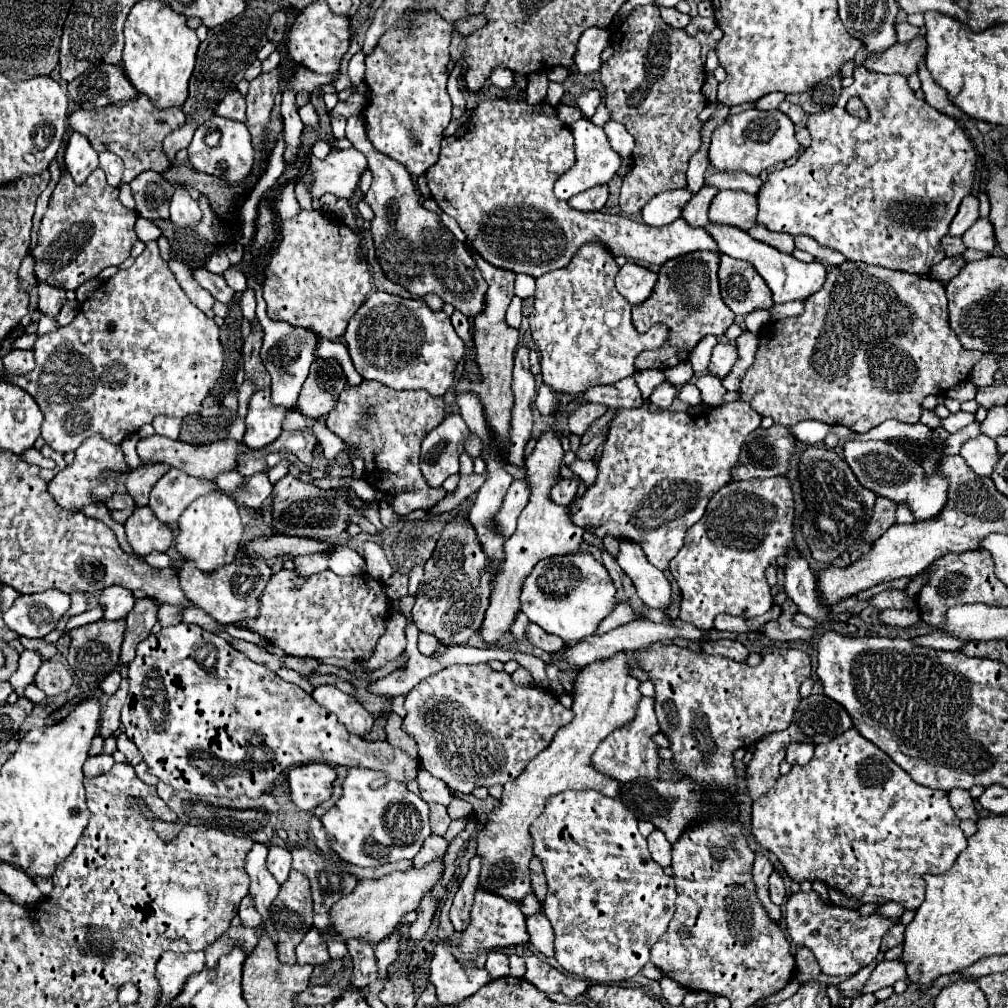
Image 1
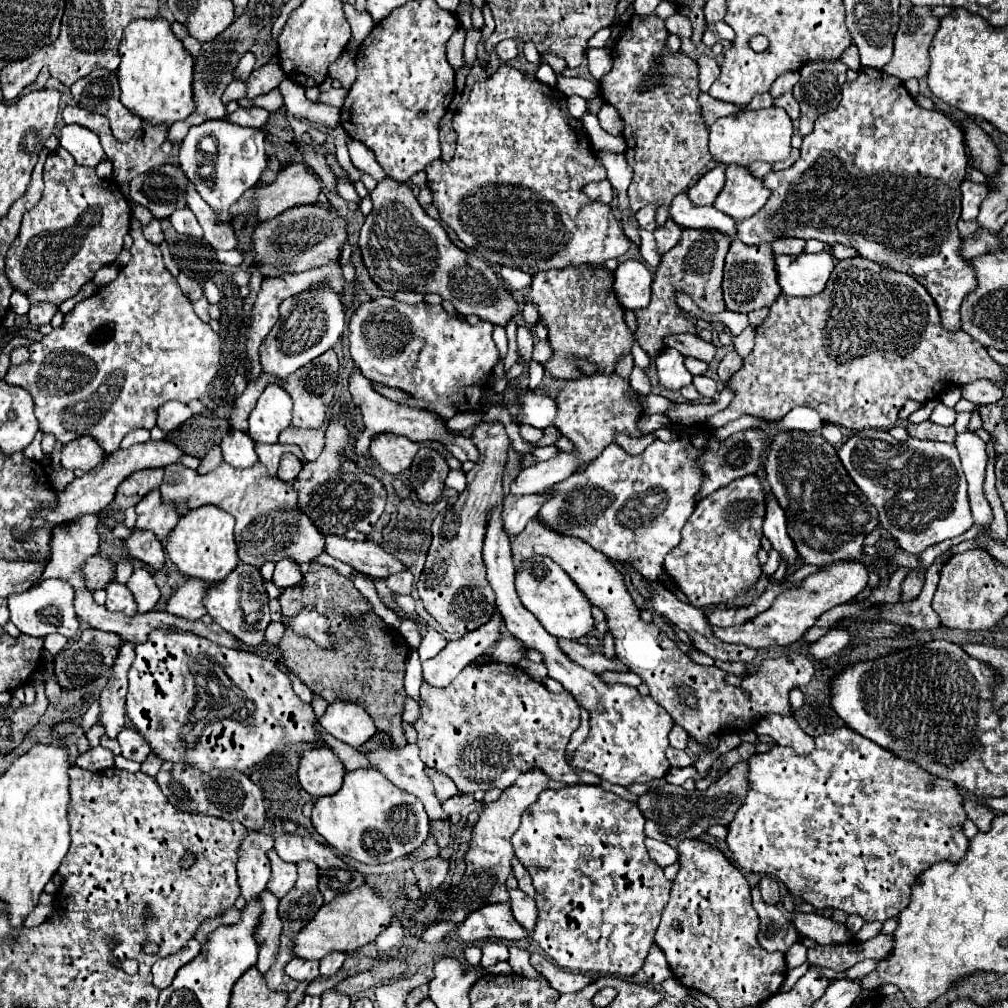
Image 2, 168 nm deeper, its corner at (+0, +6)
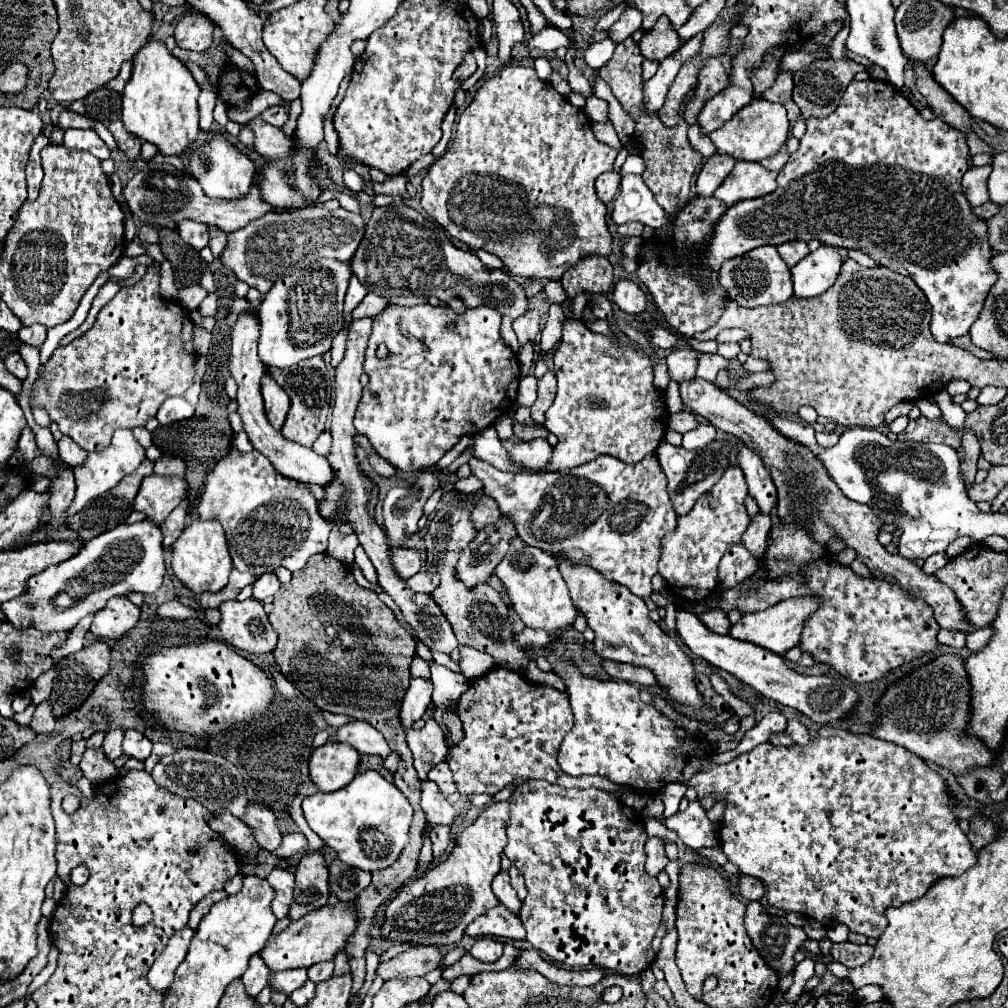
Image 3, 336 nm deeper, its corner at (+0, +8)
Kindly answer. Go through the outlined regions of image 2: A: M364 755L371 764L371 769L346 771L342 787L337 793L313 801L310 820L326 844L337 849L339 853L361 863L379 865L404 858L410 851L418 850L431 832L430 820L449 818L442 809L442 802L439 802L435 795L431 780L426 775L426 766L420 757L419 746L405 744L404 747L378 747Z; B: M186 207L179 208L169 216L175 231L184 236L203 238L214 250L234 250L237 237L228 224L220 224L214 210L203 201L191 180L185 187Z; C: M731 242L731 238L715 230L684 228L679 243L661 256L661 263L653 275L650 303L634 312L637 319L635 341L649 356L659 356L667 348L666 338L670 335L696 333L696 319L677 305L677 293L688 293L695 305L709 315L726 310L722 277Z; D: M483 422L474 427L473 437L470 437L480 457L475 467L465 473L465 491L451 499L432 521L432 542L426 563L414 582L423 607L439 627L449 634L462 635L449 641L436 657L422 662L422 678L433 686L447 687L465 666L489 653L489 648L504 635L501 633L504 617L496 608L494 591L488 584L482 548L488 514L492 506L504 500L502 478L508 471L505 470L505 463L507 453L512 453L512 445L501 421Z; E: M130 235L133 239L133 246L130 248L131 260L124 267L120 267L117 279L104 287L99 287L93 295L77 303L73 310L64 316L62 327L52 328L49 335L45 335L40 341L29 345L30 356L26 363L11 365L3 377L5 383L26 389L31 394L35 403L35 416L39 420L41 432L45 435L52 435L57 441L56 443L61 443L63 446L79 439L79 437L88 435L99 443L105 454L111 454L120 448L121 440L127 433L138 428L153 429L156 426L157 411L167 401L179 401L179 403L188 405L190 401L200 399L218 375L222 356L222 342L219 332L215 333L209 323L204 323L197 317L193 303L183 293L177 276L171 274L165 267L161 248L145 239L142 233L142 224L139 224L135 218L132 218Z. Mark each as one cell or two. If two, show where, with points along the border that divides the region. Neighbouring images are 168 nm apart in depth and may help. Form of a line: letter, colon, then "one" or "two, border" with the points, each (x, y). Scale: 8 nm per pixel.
A: two, border (371, 768), (386, 776), (399, 788), (410, 792), (423, 805), (430, 819)
B: two, border (186, 205), (202, 228), (202, 237)
C: one
D: two, border (495, 607), (488, 620), (477, 628), (461, 634)
E: one

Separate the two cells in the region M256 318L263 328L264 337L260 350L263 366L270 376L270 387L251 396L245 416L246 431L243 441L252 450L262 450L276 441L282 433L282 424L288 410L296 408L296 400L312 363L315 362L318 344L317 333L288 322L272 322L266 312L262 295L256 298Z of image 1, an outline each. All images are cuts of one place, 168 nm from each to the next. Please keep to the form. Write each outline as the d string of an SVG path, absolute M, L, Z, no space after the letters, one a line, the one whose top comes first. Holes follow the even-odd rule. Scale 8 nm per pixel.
M262 295L256 298L256 318L260 321L264 333L260 357L270 376L272 402L274 405L294 410L302 385L307 379L312 363L315 362L318 335L301 326L290 325L288 322L272 322L267 316Z
M266 387L251 396L245 416L246 431L243 441L252 450L262 450L276 441L282 433L282 424L288 409L274 405L272 390Z

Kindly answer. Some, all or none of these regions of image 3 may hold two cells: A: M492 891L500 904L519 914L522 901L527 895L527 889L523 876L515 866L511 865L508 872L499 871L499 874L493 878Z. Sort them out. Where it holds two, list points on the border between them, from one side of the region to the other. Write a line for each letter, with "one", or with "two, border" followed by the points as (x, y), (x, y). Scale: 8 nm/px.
A: two, border (508, 872), (510, 885), (521, 901)

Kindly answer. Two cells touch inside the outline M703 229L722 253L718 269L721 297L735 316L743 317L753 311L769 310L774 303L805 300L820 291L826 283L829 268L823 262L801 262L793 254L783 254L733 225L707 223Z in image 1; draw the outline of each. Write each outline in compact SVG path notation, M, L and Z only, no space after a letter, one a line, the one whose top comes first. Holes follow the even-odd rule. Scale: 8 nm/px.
M707 223L703 226L704 231L715 241L716 248L722 255L729 255L735 259L748 261L755 267L757 273L761 275L772 291L774 303L787 303L787 301L805 300L816 291L823 288L826 283L826 275L829 268L820 261L805 263L797 260L793 254L783 254L768 246L763 242L757 241L749 235L748 231L742 231L733 225L718 225L717 223Z
M721 254L718 276L721 297L735 316L773 307L771 289L748 261Z

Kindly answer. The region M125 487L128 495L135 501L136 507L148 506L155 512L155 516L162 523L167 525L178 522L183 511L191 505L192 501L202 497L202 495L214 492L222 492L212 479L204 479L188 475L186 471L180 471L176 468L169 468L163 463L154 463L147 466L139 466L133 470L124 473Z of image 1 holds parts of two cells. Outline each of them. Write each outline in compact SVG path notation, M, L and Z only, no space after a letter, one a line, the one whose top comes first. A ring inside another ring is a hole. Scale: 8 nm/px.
M154 463L139 466L139 468L124 473L126 493L133 498L136 507L148 506L151 490L167 470L169 470L169 466L163 463Z
M169 468L151 490L148 507L155 512L159 521L170 526L178 522L180 515L192 501L214 492L222 492L214 480Z

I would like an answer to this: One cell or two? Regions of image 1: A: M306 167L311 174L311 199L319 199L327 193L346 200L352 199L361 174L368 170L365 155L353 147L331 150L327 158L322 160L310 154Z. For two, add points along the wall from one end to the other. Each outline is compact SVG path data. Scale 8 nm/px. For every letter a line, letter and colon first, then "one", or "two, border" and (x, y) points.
A: one

